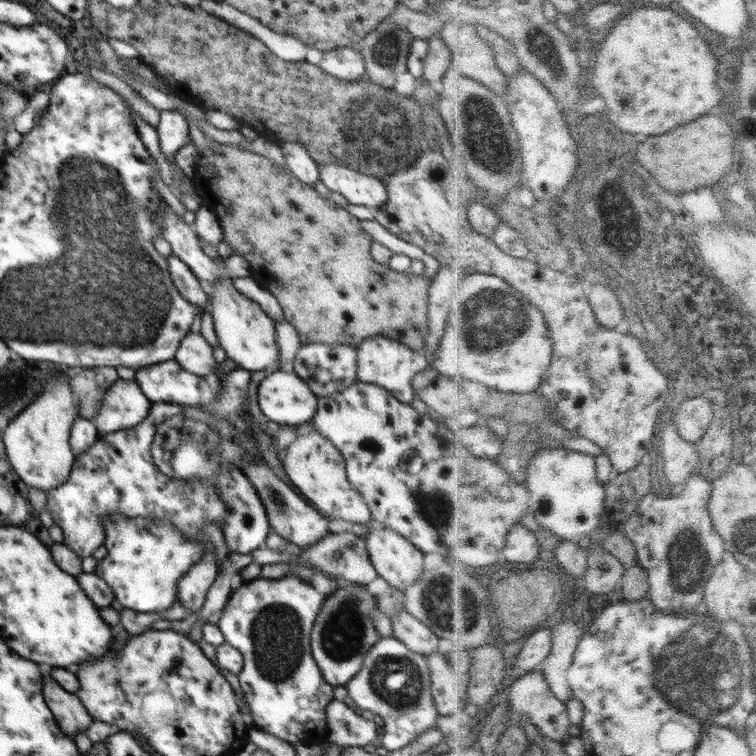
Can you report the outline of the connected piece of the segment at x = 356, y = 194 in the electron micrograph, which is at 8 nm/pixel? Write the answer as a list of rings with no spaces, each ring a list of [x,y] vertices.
[[[341,159],[319,164],[318,168],[322,184],[332,193],[340,193],[349,204],[377,209],[388,201],[382,180],[344,166]]]

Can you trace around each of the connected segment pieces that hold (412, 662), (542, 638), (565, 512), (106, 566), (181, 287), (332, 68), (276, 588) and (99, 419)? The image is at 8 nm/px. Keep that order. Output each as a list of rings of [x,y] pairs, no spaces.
[[[378,636],[378,642],[362,658],[360,673],[344,687],[348,689],[354,704],[375,714],[386,730],[382,736],[382,747],[396,751],[439,725],[441,717],[430,692],[431,685],[427,657],[408,649],[396,638]]]
[[[554,628],[531,633],[514,667],[516,680],[542,668],[543,662],[552,654],[552,640]]]
[[[546,447],[532,460],[528,468],[531,488],[532,508],[542,528],[565,540],[590,537],[603,524],[607,510],[607,485],[598,474],[597,457],[570,450],[566,447],[551,449]]]
[[[138,517],[116,520],[112,526],[106,529],[104,545],[108,554],[98,560],[95,572],[103,578],[114,591],[115,600],[124,609],[136,610],[136,612],[164,612],[172,608],[178,601],[179,592],[176,584],[189,571],[191,566],[203,559],[205,550],[197,540],[183,537],[183,532],[174,524],[162,519],[140,519]]]
[[[172,254],[169,257],[167,258],[168,271],[180,296],[190,304],[193,304],[193,306],[202,308],[202,312],[196,316],[191,324],[191,332],[199,332],[201,315],[207,310],[208,297],[198,281],[198,277],[193,274],[192,270],[176,255]]]
[[[357,46],[336,49],[337,56],[323,56],[316,65],[337,79],[356,81],[365,75],[364,58]]]
[[[288,574],[278,579],[264,579],[260,576],[242,582],[241,586],[229,595],[220,622],[216,624],[224,636],[225,643],[243,654],[243,668],[237,676],[253,717],[252,727],[293,746],[308,742],[312,738],[329,736],[326,711],[332,702],[335,687],[324,681],[311,651],[312,628],[320,608],[328,600],[327,596],[297,574]]]
[[[120,376],[119,379],[107,390],[103,402],[101,402],[100,409],[96,413],[96,417],[92,421],[97,426],[98,435],[104,433],[113,433],[120,429],[128,429],[140,424],[150,413],[150,408],[153,406],[153,402],[142,392],[140,386],[135,380],[120,380],[124,376]]]

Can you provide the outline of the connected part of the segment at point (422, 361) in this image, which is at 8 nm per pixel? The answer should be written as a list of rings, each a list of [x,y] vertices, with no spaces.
[[[376,335],[363,340],[357,346],[357,380],[375,384],[391,392],[400,402],[419,404],[419,396],[413,388],[413,378],[430,364],[424,352],[414,350],[397,340],[388,340],[382,335]]]

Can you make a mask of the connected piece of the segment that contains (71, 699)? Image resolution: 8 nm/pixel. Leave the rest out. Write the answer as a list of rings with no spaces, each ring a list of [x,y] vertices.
[[[41,666],[44,676],[43,697],[52,711],[62,732],[74,740],[80,731],[85,731],[94,722],[93,716],[86,710],[78,695],[64,690],[52,676],[53,668]]]

